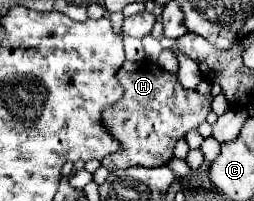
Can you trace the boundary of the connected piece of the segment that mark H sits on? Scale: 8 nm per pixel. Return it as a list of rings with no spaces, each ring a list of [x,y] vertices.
[[[127,60],[117,72],[117,80],[123,86],[123,98],[107,106],[101,114],[105,130],[119,142],[119,150],[101,160],[107,170],[129,168],[137,164],[147,168],[165,164],[173,156],[177,140],[205,122],[207,114],[211,112],[211,96],[185,90],[175,74],[161,70],[157,64],[147,64],[147,60]]]

